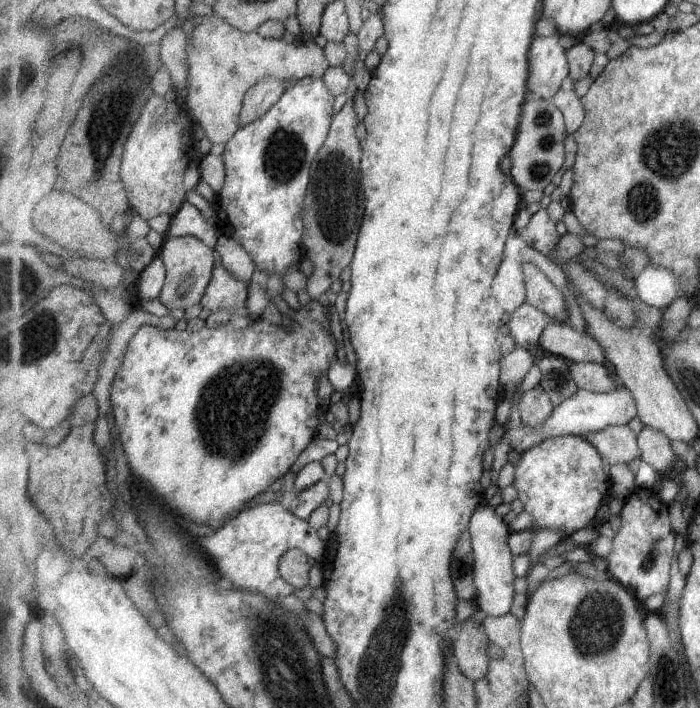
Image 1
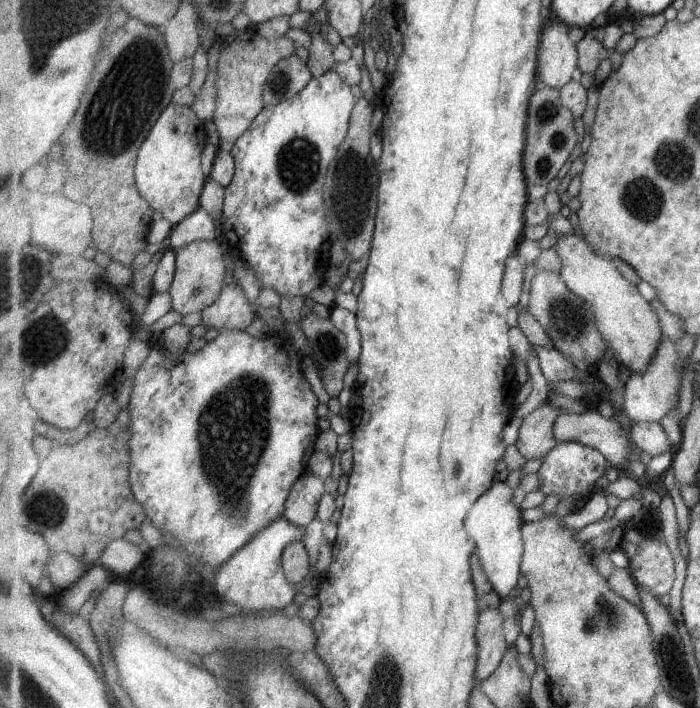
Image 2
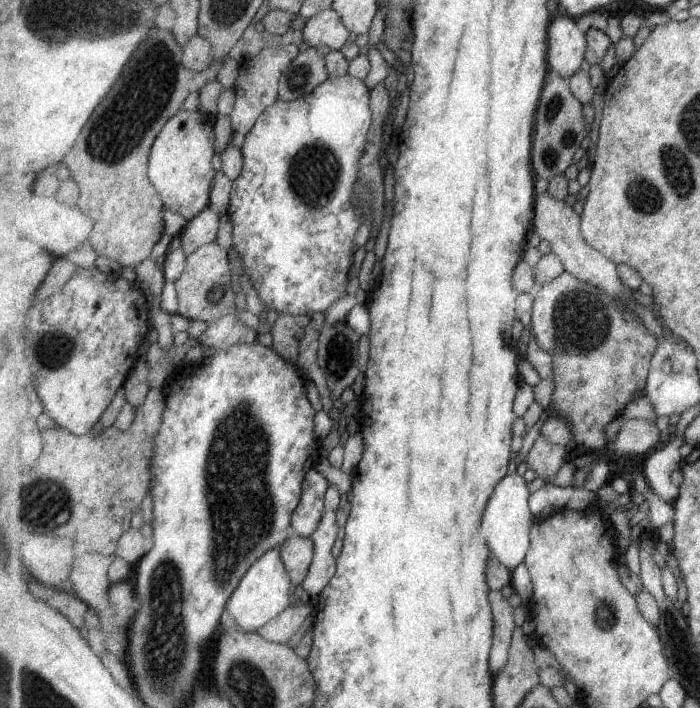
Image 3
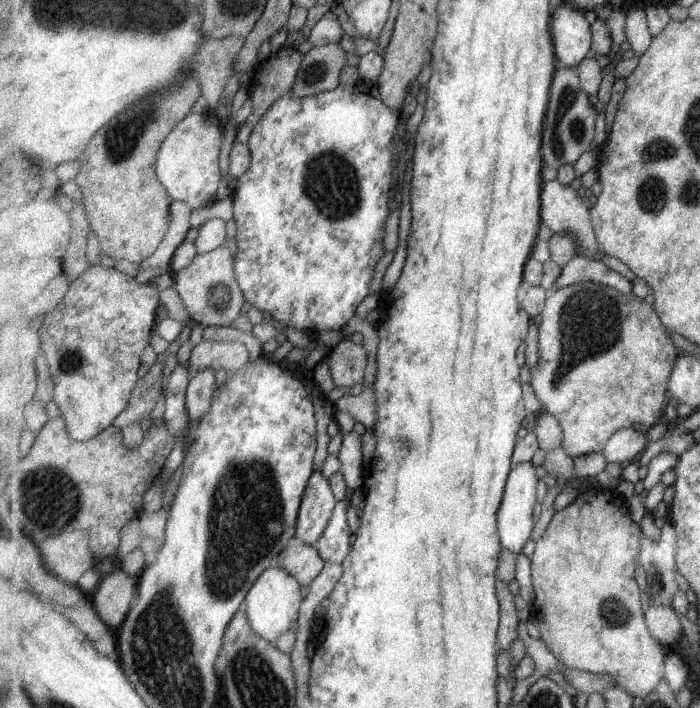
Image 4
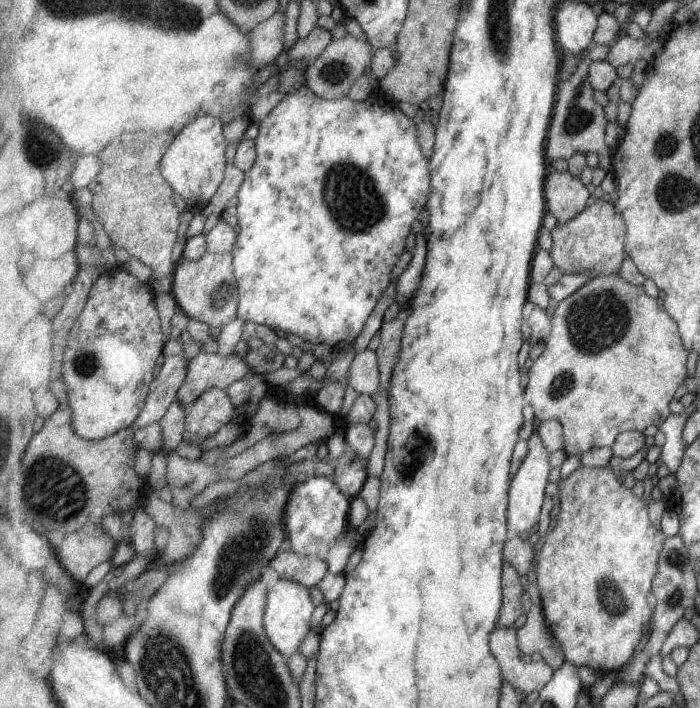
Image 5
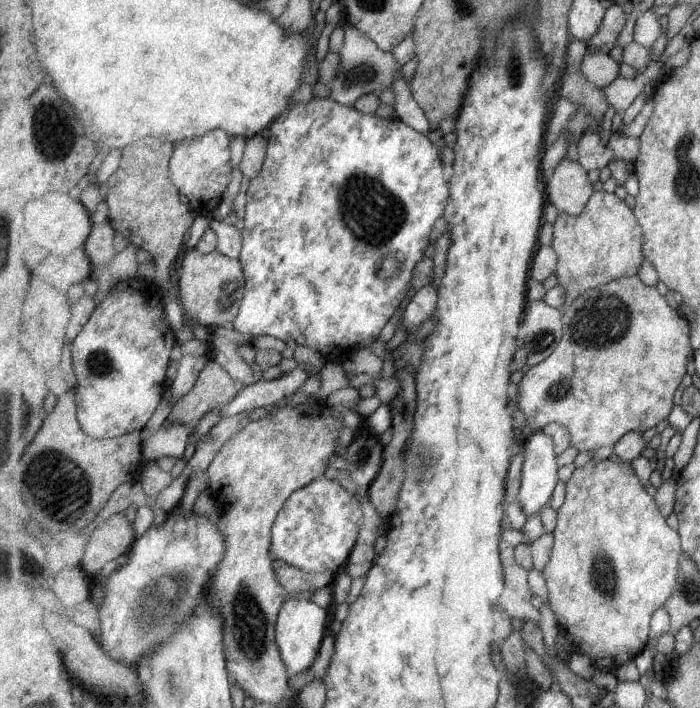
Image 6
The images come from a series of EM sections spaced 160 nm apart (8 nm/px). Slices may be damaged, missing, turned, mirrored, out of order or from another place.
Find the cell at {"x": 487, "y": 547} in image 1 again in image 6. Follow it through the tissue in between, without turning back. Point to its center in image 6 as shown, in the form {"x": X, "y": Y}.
{"x": 541, "y": 475}

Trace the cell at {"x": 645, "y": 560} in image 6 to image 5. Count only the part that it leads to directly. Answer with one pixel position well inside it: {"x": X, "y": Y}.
{"x": 601, "y": 561}

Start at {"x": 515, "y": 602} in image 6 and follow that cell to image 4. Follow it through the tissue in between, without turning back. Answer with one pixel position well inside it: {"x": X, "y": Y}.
{"x": 509, "y": 621}

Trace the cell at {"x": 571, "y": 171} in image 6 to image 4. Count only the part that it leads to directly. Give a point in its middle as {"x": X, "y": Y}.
{"x": 563, "y": 211}

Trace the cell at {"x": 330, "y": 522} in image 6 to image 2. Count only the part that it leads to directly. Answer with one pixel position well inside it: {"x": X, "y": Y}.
{"x": 302, "y": 509}

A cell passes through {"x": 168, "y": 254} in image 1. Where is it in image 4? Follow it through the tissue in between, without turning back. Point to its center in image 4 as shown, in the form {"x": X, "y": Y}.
{"x": 210, "y": 290}

